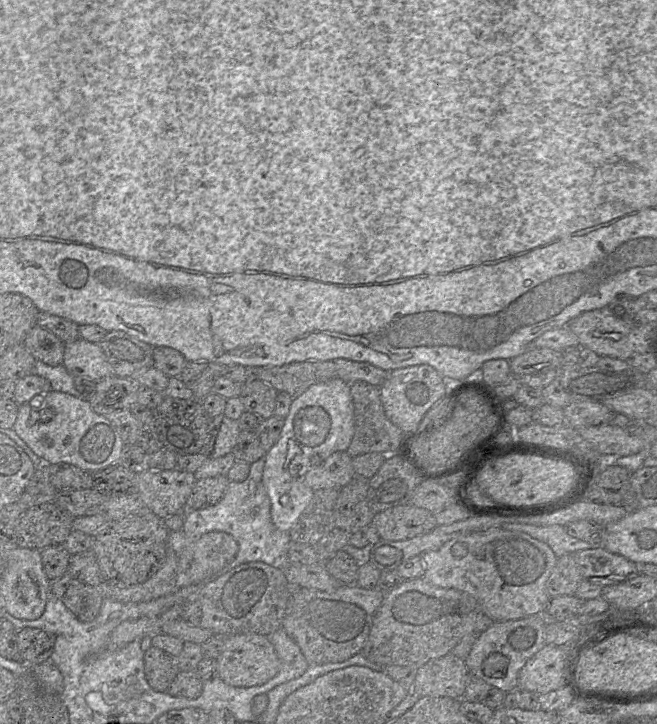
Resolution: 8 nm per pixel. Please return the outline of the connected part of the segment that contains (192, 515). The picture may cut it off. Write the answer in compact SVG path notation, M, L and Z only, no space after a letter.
M264 458L251 463L249 475L244 481L230 481L224 497L217 504L202 509L184 509L181 512L184 519L182 531L189 538L200 538L206 533L219 531L228 533L236 539L239 550L232 562L227 566L227 571L251 562L281 566L282 560L286 557L291 539L289 531L279 530L272 522L271 503L262 480L264 463Z

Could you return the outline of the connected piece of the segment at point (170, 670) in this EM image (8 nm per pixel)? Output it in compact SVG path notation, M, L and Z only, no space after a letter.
M151 646L144 652L144 673L149 686L157 692L168 689L179 672L177 658Z

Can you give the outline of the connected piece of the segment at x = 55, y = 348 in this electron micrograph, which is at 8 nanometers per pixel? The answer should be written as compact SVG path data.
M36 325L25 337L23 345L37 361L51 366L62 365L65 342L50 330Z

